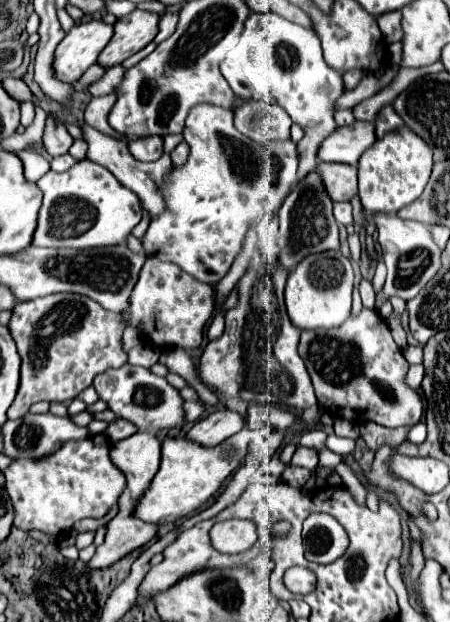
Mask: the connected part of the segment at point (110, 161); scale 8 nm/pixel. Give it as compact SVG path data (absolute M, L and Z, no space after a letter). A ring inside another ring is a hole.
M82 123L80 129L82 129L82 135L84 135L84 141L88 143L86 159L90 159L90 161L94 161L94 163L100 163L102 167L108 167L108 171L112 171L112 175L116 175L116 179L118 179L124 187L132 189L132 191L140 197L144 209L148 209L150 215L156 217L156 215L164 209L164 201L162 201L162 195L160 195L160 185L162 185L164 175L166 175L168 169L172 167L170 155L162 155L158 161L152 161L152 163L140 163L140 161L136 161L136 159L130 155L126 141L114 139L114 137L110 137L110 135L106 135L106 133L102 133L102 131L94 129L94 127L90 127L88 123Z

